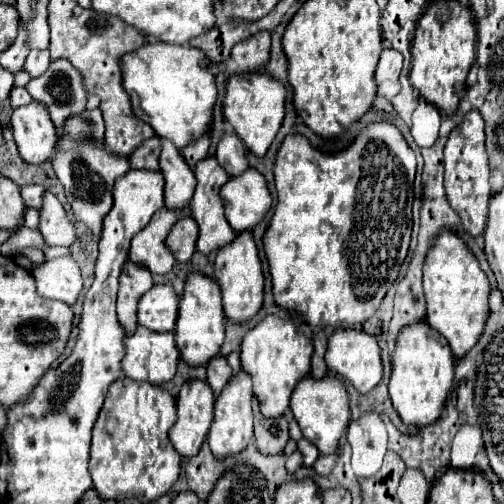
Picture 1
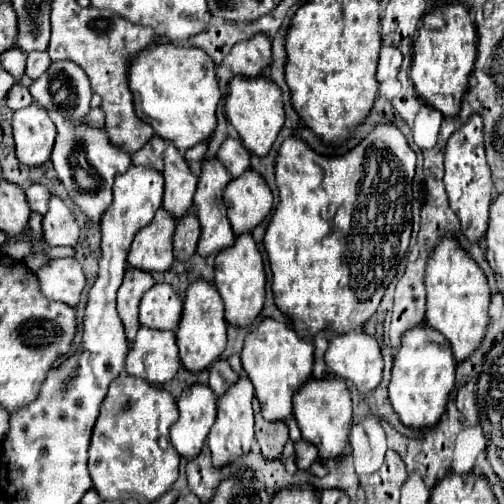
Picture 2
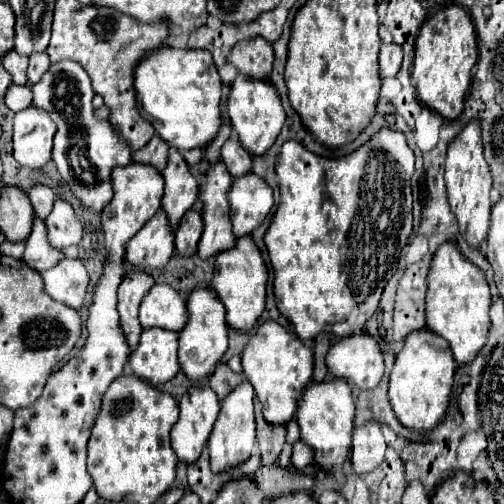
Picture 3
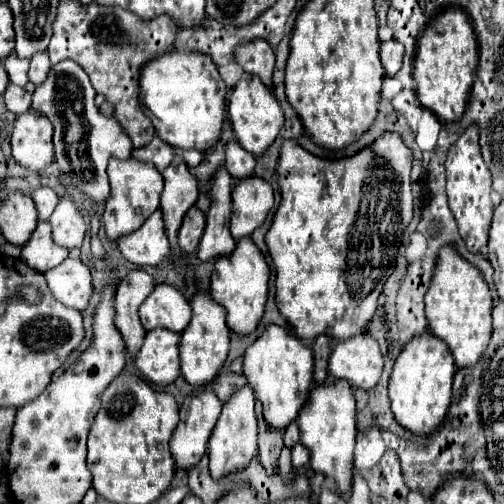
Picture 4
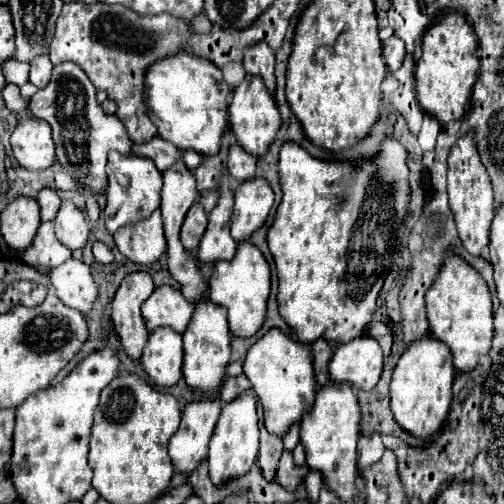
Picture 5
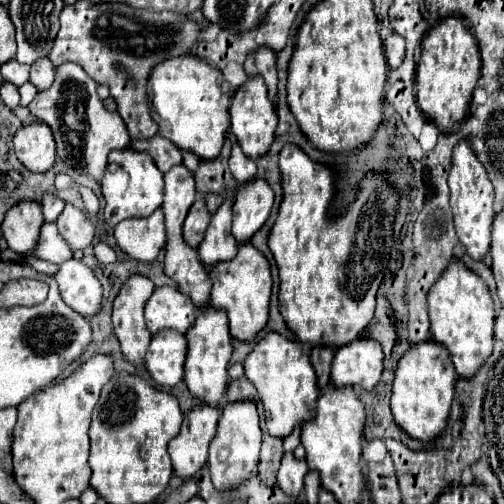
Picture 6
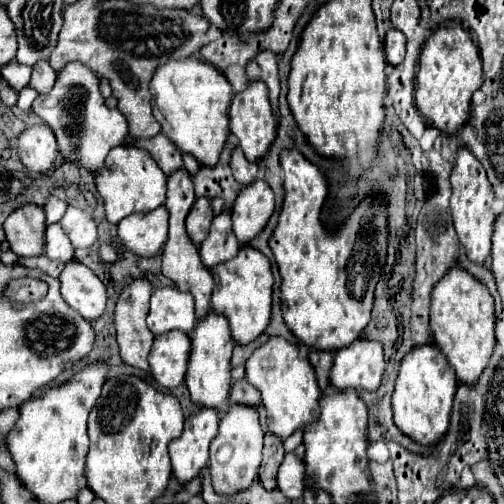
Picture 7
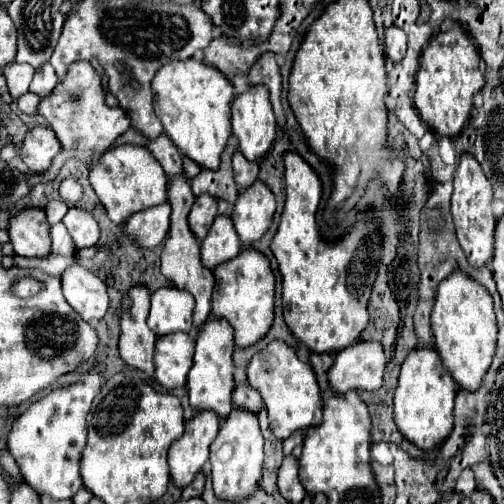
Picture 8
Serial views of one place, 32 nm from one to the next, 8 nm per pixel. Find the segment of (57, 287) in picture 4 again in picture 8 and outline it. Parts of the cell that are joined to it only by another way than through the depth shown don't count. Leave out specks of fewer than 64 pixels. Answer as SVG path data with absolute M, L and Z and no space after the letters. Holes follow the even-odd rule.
M72 264L62 272L62 294L86 322L98 322L108 310L106 284L80 264Z

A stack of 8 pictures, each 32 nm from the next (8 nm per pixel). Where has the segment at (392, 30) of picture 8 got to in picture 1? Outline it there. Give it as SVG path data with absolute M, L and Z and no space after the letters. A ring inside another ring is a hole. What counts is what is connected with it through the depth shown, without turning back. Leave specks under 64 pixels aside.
M382 50L378 68L376 68L376 84L384 84L384 82L396 82L402 70L402 54L396 50Z

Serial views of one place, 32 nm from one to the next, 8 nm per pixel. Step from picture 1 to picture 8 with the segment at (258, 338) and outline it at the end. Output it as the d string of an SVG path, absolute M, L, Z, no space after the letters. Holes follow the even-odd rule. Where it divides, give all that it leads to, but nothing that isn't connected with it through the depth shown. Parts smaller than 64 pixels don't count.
M272 340L266 348L258 350L248 362L248 384L256 388L268 410L270 430L276 438L286 440L296 430L306 430L322 418L322 396L316 382L316 374L308 362L296 356L296 350L284 340Z

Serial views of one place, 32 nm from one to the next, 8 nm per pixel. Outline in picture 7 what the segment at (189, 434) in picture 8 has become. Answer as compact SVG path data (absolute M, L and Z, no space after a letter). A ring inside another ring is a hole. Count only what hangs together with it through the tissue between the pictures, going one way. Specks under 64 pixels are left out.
M198 408L184 420L184 432L168 446L172 472L186 484L208 462L208 446L218 432L220 414L212 408Z

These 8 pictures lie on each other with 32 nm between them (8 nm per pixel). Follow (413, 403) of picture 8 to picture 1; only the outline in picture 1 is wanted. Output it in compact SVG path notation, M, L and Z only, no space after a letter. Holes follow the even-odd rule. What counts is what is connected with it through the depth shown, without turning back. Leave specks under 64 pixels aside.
M428 322L408 324L396 338L392 354L392 376L390 376L390 398L404 424L428 426L436 422L446 404L448 390L454 380L454 356L444 336L440 336Z

